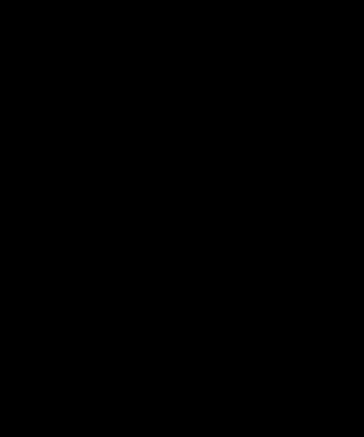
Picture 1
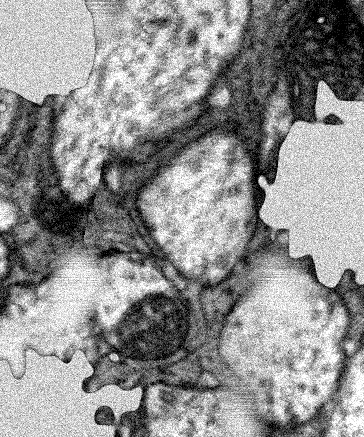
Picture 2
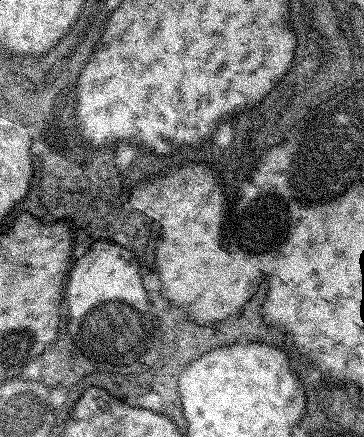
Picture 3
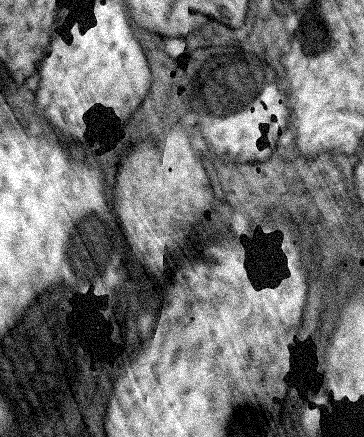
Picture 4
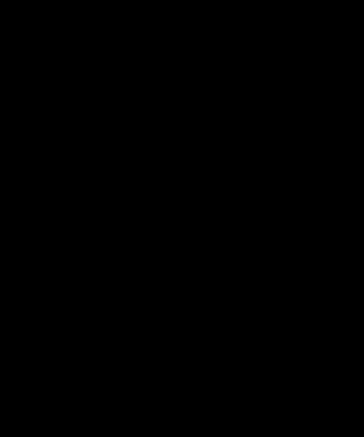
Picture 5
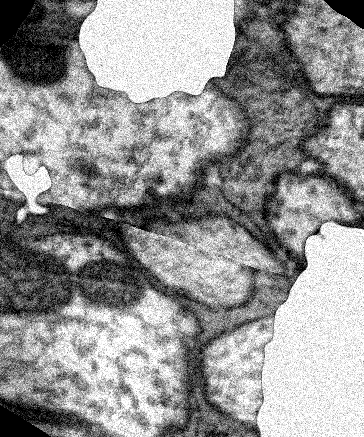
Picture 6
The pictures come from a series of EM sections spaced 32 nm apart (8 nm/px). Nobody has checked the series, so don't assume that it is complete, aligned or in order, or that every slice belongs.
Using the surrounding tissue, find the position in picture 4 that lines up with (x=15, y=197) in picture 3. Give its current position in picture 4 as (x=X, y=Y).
(x=363, y=165)

